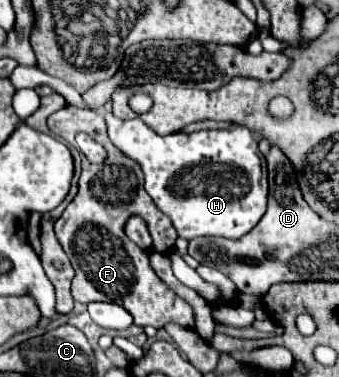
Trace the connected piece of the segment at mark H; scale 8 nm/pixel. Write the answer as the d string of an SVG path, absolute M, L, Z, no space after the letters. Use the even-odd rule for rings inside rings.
M111 111L103 113L109 137L127 157L133 157L145 173L145 189L155 205L173 221L179 237L195 239L201 235L221 235L239 239L253 229L265 215L268 204L268 172L265 158L259 153L259 141L241 125L231 129L203 129L195 133L157 135L143 121L123 121Z

